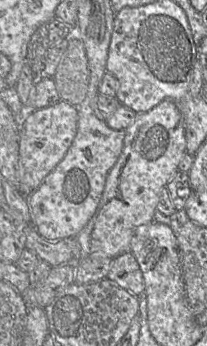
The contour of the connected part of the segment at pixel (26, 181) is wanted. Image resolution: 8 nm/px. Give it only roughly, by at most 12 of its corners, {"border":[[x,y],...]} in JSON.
{"border":[[60,100],[20,125],[20,192],[65,157],[78,108]]}

